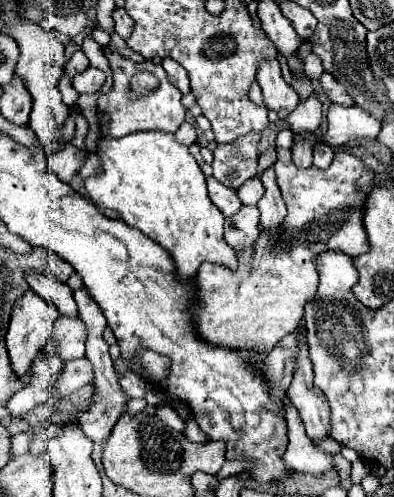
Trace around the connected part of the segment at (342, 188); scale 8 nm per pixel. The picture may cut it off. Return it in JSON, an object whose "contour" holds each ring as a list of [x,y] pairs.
{"contour":[[[277,147],[277,160],[273,167],[276,173],[276,181],[281,189],[282,198],[288,208],[288,220],[284,224],[284,230],[290,230],[288,242],[284,240],[284,246],[268,246],[268,236],[260,236],[260,254],[256,254],[256,262],[252,266],[238,266],[238,272],[232,272],[222,266],[202,264],[196,274],[196,298],[192,304],[194,314],[194,326],[200,334],[200,338],[206,344],[212,346],[224,346],[228,350],[240,350],[244,354],[248,352],[260,352],[268,354],[276,342],[280,342],[286,334],[294,332],[300,326],[300,320],[304,316],[304,304],[314,298],[316,286],[318,286],[318,274],[314,258],[324,250],[342,250],[350,256],[360,256],[368,250],[364,226],[362,226],[362,214],[364,214],[364,200],[366,190],[372,182],[372,170],[366,168],[356,156],[338,150],[330,168],[318,170],[308,168],[302,170],[296,167],[292,160],[292,152],[286,148]]]}

